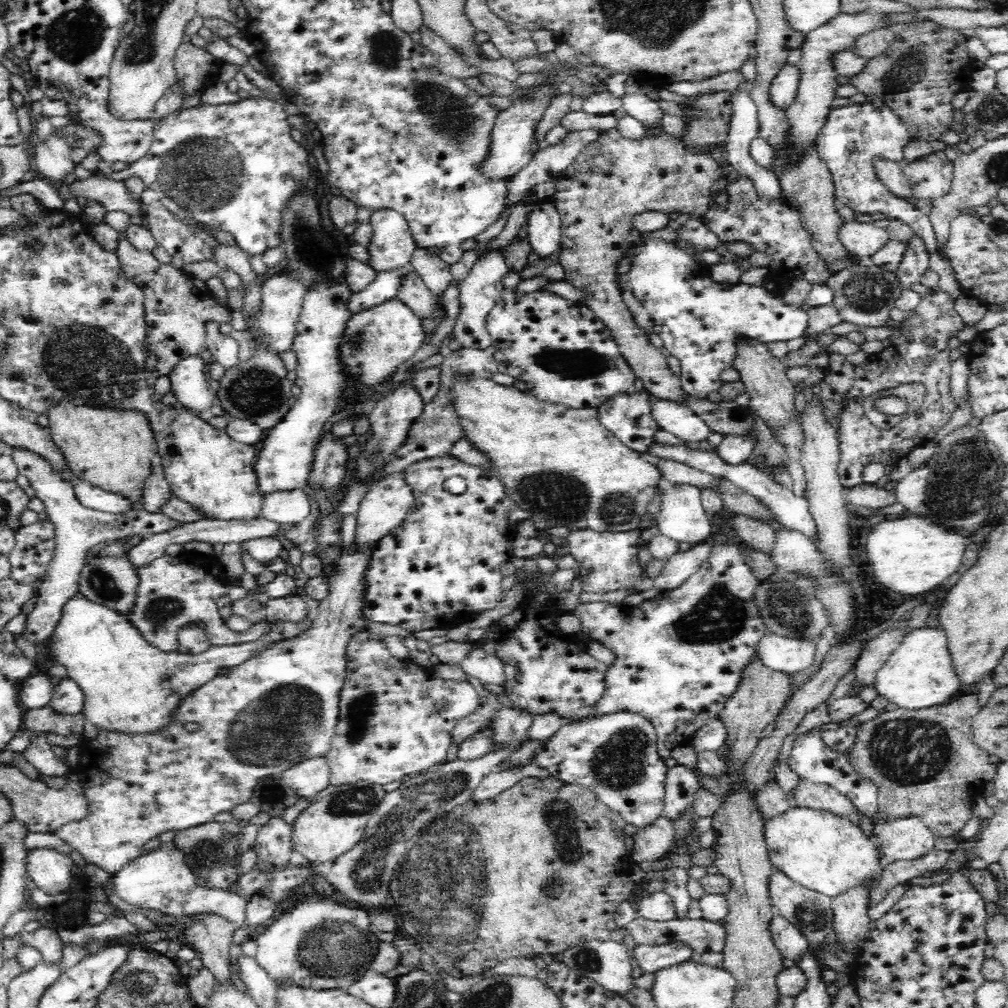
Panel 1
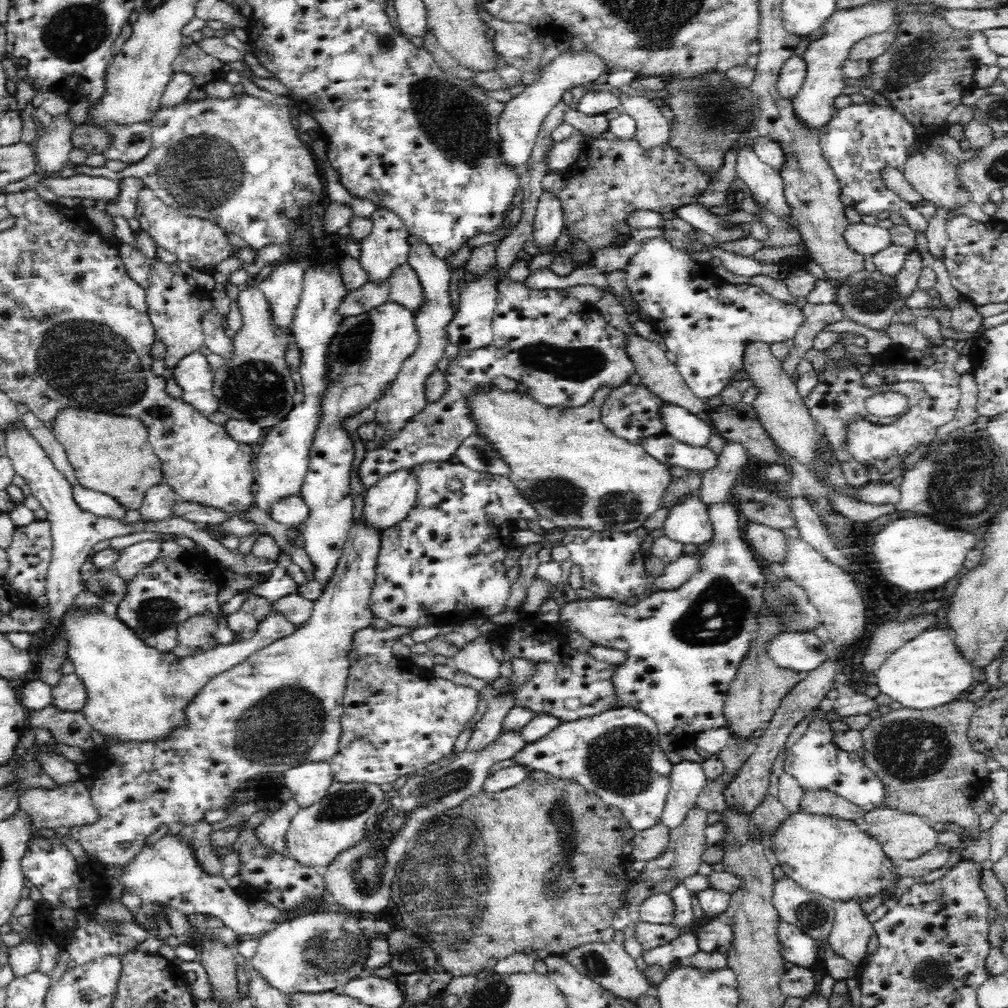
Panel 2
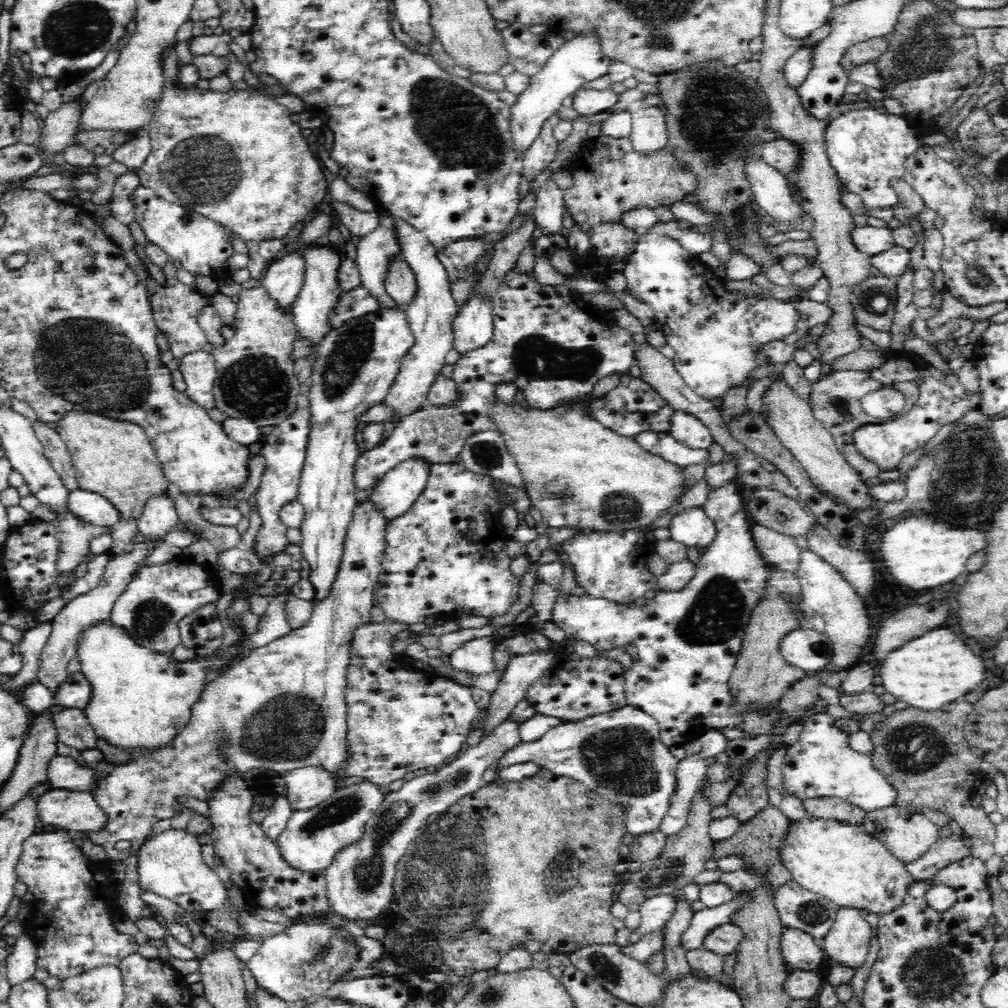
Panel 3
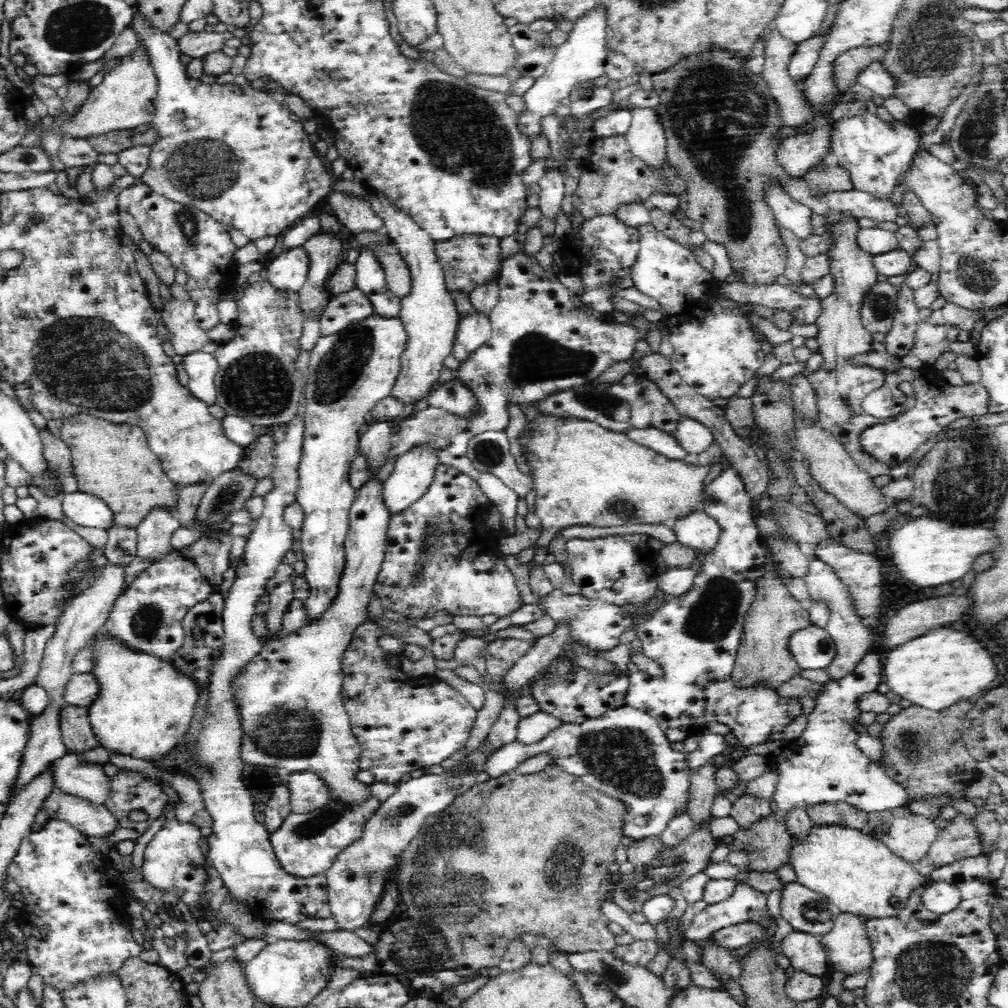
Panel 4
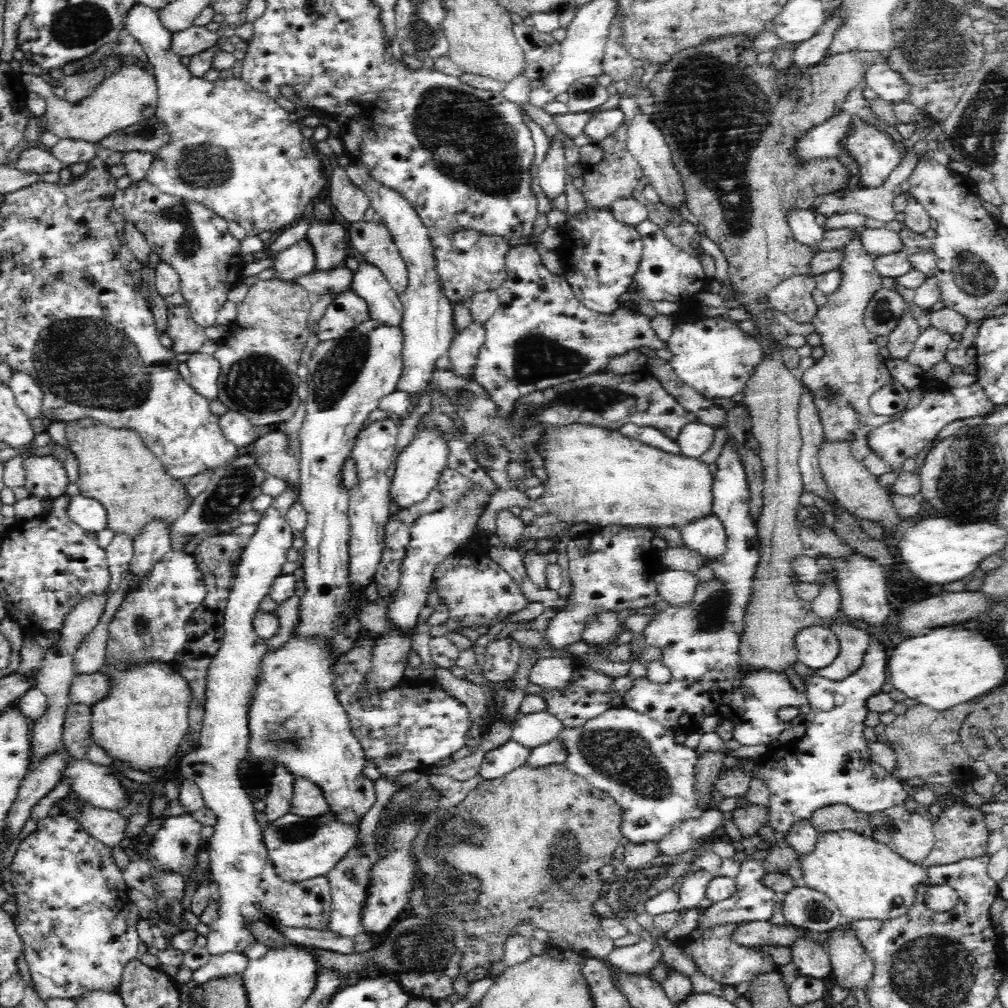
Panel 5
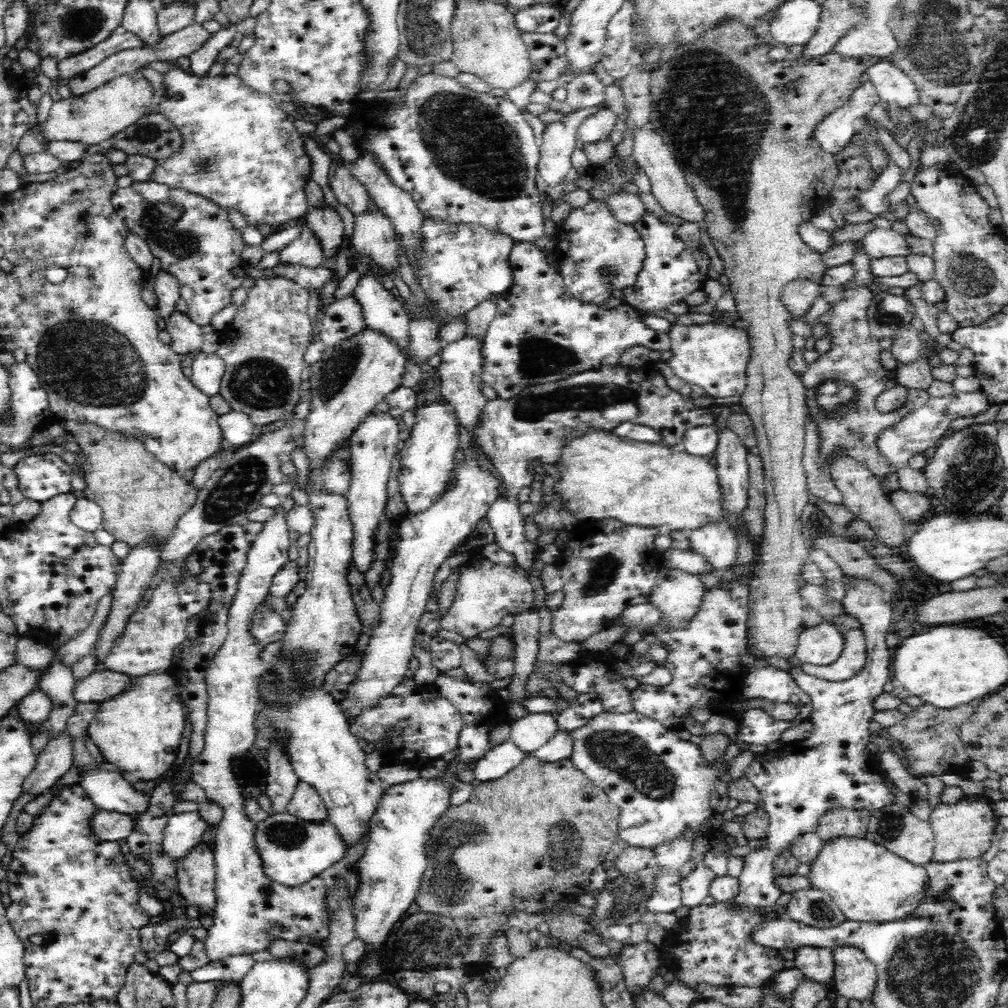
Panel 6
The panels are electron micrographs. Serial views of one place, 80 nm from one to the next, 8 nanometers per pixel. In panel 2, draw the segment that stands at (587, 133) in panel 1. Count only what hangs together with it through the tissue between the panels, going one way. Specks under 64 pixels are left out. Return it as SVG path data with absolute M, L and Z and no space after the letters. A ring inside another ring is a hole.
M575 131L570 138L563 142L555 142L550 153L546 157L548 172L566 173L566 170L577 160L578 154L588 143L590 138Z

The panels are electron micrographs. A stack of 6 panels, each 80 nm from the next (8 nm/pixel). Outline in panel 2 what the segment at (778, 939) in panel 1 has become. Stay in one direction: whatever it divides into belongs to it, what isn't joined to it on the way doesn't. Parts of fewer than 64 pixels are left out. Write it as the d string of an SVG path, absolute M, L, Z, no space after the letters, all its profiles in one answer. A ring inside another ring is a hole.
M780 920L776 932L785 961L791 962L794 966L811 968L820 959L819 943L802 929Z

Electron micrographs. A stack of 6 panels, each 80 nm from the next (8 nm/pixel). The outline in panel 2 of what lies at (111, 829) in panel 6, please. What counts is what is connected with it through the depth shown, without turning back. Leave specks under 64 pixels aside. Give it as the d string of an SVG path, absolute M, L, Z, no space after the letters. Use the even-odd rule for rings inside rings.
M82 779L76 784L64 784L50 790L46 788L28 788L18 798L18 810L28 813L34 832L50 832L59 826L68 828L84 826L84 824L95 822L98 818L98 809L90 801L90 791L82 783Z

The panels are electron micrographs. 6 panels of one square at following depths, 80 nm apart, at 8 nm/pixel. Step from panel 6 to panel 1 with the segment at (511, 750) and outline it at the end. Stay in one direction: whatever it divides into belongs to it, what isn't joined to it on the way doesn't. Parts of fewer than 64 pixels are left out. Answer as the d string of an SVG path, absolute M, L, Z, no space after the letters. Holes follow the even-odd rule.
M638 713L570 721L550 736L534 758L538 767L548 770L550 776L590 789L602 804L618 811L628 824L638 828L648 826L663 812L669 768L658 754L654 725Z

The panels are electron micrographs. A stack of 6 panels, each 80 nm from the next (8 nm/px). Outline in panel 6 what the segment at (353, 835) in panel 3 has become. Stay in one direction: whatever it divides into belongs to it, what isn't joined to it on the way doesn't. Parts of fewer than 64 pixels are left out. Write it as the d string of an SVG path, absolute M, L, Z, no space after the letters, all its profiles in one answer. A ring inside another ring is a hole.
M288 811L274 813L256 823L253 839L261 855L265 874L284 886L298 886L318 877L318 873L344 858L347 851L341 835L328 820L308 822Z

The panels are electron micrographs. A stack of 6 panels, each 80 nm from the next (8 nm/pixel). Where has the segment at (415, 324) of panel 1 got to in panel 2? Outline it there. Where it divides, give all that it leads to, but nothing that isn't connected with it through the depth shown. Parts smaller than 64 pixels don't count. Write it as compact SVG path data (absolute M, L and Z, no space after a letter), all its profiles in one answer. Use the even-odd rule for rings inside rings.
M389 300L362 314L345 318L329 346L329 388L325 390L325 396L321 398L321 421L318 423L317 432L314 435L313 445L310 449L309 469L300 493L300 497L306 501L310 512L301 533L304 539L303 550L308 554L315 567L313 578L319 582L322 588L326 588L326 584L330 582L334 570L338 567L348 533L353 524L354 502L350 480L352 480L352 462L354 462L354 443L350 439L350 433L344 427L344 420L375 404L374 400L378 398L378 395L384 393L397 377L402 363L410 358L414 350L418 348L418 341L419 336L412 311Z

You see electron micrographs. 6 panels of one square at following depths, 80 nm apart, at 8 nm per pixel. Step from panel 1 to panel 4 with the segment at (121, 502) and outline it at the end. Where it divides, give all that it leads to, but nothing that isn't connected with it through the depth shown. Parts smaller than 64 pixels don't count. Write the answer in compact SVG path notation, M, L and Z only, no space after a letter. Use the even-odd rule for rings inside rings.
M64 493L62 509L74 524L108 530L114 525L114 512L96 495Z

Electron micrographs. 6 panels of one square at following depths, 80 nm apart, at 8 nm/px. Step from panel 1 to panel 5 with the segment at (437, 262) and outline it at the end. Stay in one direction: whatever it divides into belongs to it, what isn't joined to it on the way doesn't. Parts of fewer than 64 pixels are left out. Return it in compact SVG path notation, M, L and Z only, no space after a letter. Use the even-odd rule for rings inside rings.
M363 162L352 163L346 167L346 175L360 187L369 198L370 206L376 210L377 218L390 229L390 234L400 248L401 257L407 264L408 286L399 295L403 304L401 329L404 331L402 351L402 376L397 386L398 392L414 394L425 390L430 384L436 360L446 356L456 331L452 328L452 301L442 292L441 280L438 279L436 262L433 255L433 243L430 242L429 229L426 228L414 212L410 204L399 196L394 189L386 188L379 180L371 176L371 172Z

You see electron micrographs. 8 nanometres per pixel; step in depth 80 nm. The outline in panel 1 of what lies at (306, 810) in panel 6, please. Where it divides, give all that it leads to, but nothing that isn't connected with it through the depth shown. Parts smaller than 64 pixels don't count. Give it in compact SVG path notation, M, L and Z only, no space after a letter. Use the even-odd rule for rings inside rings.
M324 756L312 758L300 762L298 765L292 766L279 775L283 784L290 787L299 798L312 798L319 792L322 792L330 784L330 771L327 760Z

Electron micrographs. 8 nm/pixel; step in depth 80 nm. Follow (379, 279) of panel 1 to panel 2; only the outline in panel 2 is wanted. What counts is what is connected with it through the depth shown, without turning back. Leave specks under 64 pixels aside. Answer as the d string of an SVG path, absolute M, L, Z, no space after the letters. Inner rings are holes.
M388 279L380 283L366 282L356 291L348 291L338 305L337 313L343 318L362 314L389 301L390 283Z

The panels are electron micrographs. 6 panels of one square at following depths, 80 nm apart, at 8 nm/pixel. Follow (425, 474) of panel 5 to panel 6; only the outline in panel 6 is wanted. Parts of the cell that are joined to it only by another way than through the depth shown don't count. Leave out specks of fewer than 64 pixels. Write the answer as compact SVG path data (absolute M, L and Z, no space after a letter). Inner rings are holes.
M427 398L416 410L413 420L411 435L405 440L398 460L401 466L398 474L400 494L408 509L407 515L425 512L447 490L450 472L455 470L454 454L460 444L459 418L448 399L440 403Z

